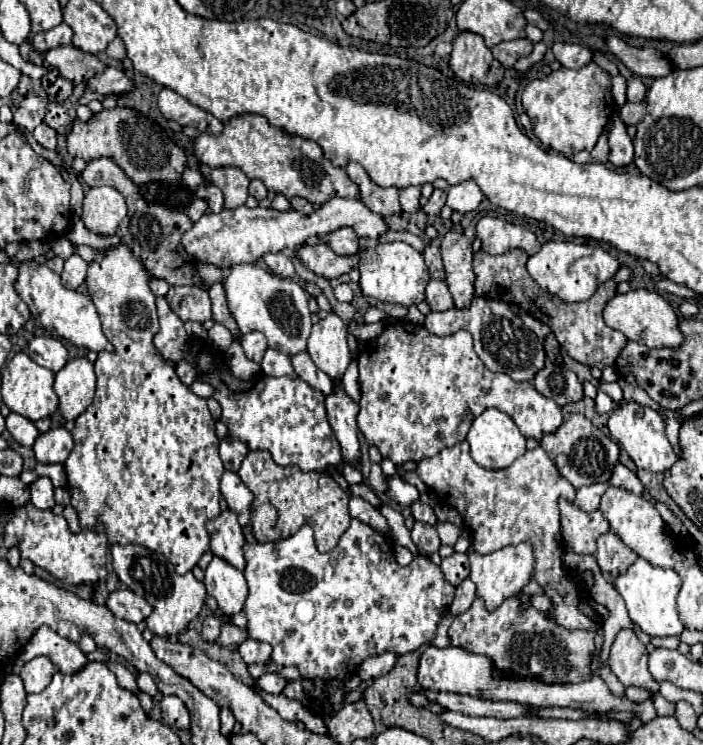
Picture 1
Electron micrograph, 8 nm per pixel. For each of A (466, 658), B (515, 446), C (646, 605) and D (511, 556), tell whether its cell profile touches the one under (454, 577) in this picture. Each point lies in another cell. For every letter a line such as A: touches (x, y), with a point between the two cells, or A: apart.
A: apart
B: apart
C: apart
D: touches (469, 564)

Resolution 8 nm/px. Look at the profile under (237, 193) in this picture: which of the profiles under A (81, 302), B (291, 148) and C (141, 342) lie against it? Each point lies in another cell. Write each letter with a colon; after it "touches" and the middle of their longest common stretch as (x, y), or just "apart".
A: apart
B: touches (228, 166)
C: apart

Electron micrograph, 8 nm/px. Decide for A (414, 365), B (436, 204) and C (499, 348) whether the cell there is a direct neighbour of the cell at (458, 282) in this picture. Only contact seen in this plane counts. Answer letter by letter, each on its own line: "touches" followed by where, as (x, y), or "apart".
A: apart
B: apart
C: touches (464, 306)

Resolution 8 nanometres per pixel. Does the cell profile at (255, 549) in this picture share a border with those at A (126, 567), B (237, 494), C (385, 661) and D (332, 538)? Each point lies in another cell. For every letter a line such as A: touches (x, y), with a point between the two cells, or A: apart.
A: apart
B: apart
C: touches (375, 654)
D: touches (313, 535)

